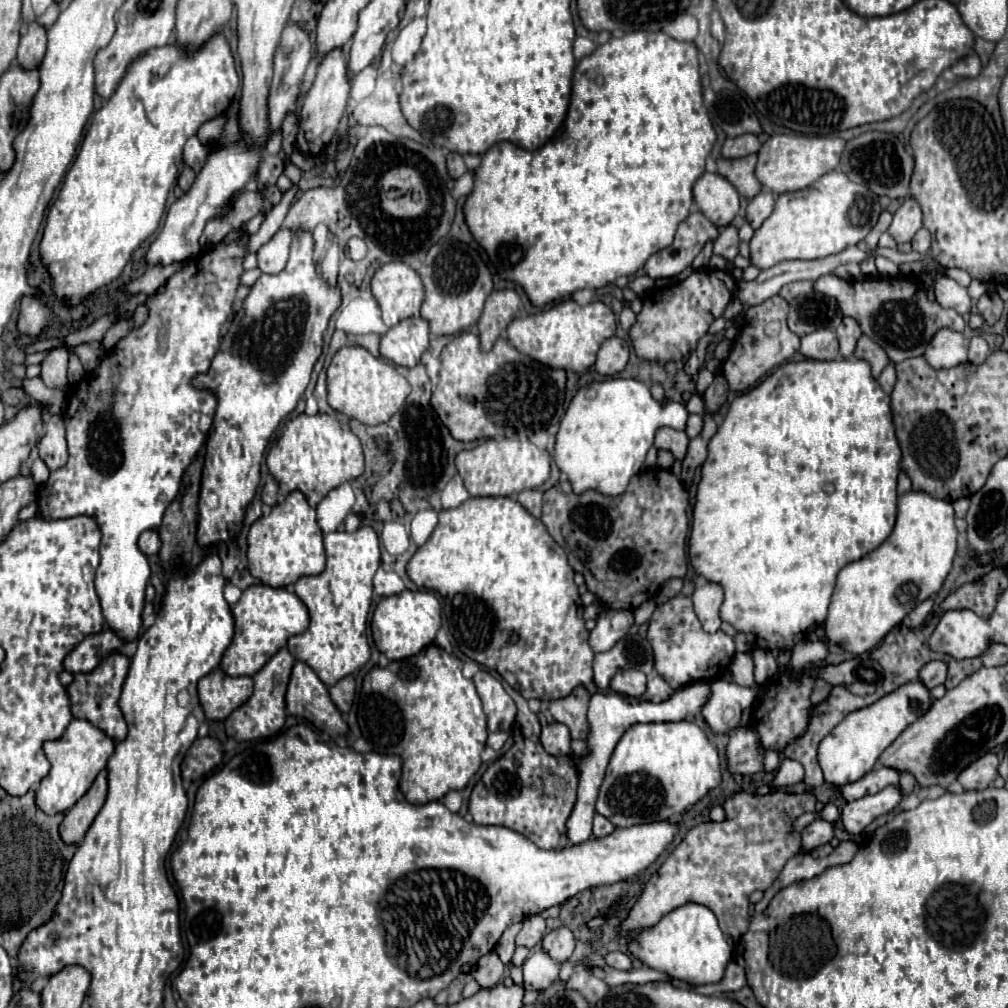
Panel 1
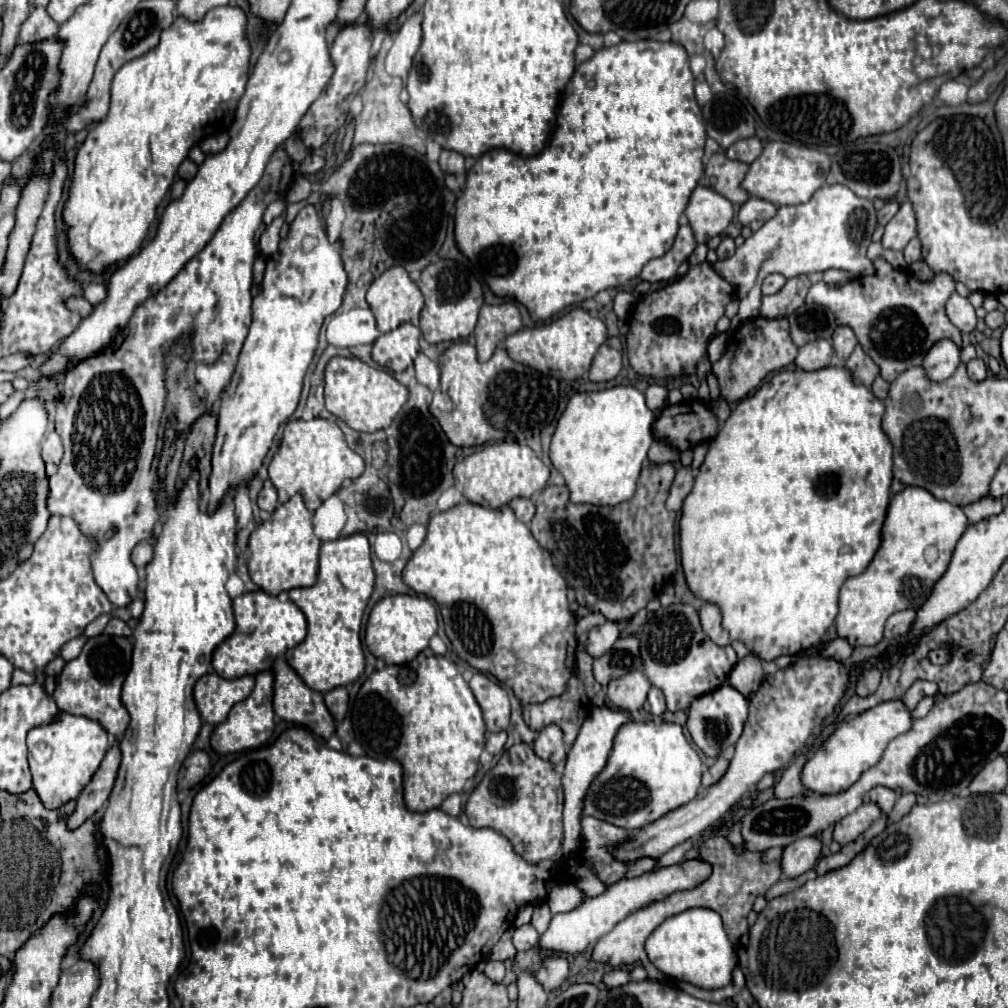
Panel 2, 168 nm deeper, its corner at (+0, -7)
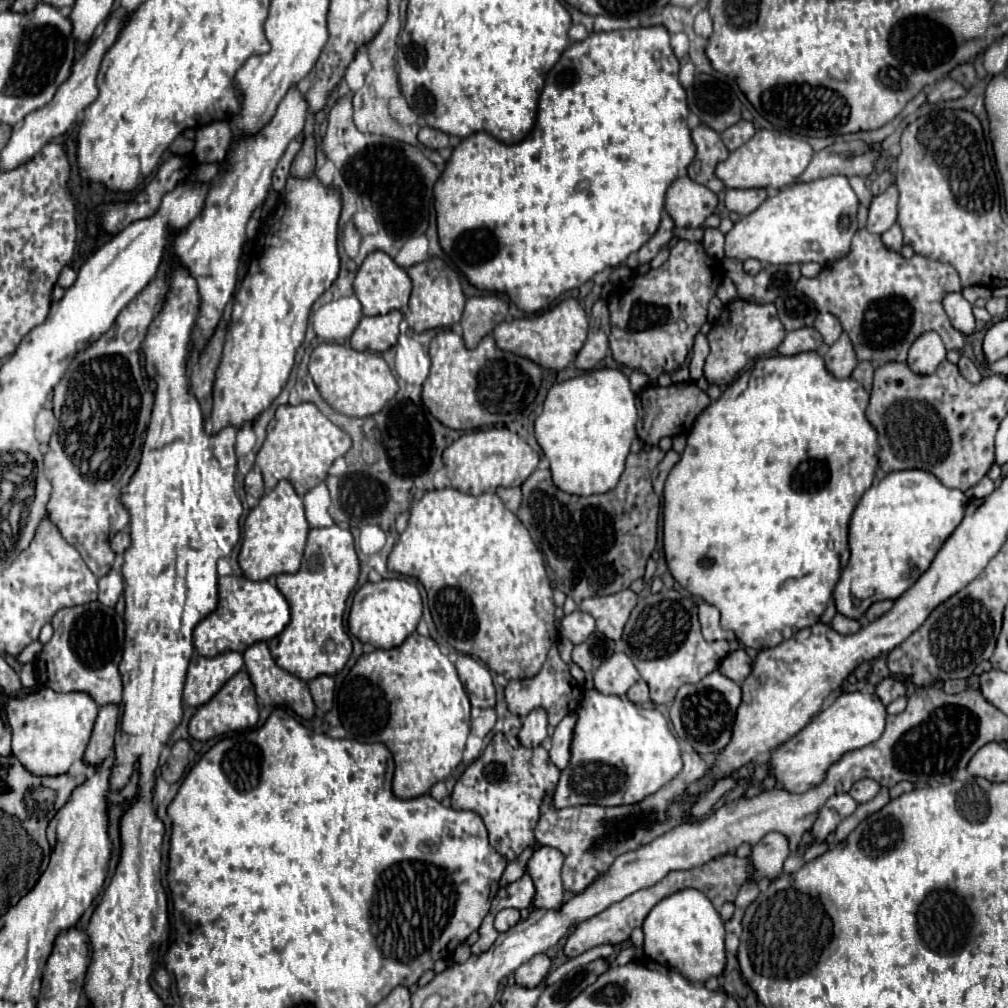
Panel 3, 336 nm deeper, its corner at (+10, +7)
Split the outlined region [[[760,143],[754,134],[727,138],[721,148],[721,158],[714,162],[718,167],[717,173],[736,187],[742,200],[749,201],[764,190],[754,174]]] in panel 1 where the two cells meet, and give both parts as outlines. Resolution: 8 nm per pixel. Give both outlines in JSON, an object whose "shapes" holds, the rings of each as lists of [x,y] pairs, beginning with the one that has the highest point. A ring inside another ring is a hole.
{"shapes":[[[[744,134],[738,137],[727,138],[721,148],[721,158],[741,159],[741,157],[745,157],[751,153],[757,153],[760,150],[760,143],[757,135],[754,134]]],[[[751,153],[741,159],[719,158],[714,162],[718,167],[717,173],[736,187],[742,200],[749,201],[764,190],[754,174],[757,159],[757,153]]]]}

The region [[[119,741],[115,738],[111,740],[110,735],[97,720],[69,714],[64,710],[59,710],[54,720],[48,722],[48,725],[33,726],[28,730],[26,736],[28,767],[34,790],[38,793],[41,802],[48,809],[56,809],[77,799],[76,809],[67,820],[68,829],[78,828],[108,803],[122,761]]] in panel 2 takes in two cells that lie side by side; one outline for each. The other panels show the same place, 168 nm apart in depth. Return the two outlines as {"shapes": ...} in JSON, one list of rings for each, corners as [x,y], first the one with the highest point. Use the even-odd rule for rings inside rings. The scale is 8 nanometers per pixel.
{"shapes":[[[[59,710],[48,725],[33,726],[26,736],[28,767],[34,790],[48,809],[77,799],[94,776],[112,740],[97,720]]],[[[112,738],[110,748],[98,770],[77,797],[76,809],[67,820],[68,829],[78,828],[108,803],[122,761],[119,741]]]]}

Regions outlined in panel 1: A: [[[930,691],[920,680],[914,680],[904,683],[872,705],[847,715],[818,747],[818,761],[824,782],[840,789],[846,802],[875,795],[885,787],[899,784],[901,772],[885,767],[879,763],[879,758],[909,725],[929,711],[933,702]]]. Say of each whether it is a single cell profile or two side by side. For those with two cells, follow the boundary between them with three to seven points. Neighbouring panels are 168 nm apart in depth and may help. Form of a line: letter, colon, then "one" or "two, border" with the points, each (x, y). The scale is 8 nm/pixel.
A: two, border (878, 763), (863, 776), (846, 783), (840, 789)

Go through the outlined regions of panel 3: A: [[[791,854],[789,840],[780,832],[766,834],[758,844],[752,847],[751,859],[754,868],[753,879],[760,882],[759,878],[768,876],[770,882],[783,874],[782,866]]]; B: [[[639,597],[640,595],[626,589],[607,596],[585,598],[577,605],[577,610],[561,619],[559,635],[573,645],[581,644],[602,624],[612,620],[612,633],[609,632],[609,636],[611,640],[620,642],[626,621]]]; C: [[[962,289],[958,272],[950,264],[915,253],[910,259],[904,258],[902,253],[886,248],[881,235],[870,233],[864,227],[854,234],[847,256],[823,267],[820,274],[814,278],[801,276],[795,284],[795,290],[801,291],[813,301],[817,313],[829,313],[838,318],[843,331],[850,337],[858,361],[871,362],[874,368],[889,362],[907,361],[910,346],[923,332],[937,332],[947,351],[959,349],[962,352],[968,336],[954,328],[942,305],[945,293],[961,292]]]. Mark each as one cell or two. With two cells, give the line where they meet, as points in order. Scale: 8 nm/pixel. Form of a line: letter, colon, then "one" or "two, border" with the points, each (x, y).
A: one
B: two, border (577, 609), (587, 611), (598, 627)
C: one

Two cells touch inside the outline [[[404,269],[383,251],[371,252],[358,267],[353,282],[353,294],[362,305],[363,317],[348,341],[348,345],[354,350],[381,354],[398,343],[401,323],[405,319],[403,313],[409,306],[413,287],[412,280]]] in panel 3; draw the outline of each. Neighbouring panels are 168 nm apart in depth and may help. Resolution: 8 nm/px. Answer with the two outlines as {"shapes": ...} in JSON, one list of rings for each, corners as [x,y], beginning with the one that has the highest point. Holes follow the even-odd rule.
{"shapes":[[[[374,251],[366,256],[362,265],[358,267],[353,282],[353,294],[362,305],[363,316],[378,316],[388,314],[393,310],[407,309],[413,285],[404,269],[398,266],[386,252]]],[[[393,310],[378,316],[363,316],[348,345],[362,352],[383,353],[398,343],[404,311]]]]}

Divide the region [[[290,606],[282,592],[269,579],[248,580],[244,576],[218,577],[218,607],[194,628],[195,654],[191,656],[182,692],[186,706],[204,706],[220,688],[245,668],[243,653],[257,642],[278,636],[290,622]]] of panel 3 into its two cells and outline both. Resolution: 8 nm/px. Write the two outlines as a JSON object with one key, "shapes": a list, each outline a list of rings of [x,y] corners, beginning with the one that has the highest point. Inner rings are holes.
{"shapes":[[[[244,576],[218,577],[218,607],[194,628],[195,654],[213,658],[223,652],[244,653],[257,642],[278,636],[290,622],[290,606],[282,592],[269,579],[248,580]]],[[[223,652],[213,658],[191,656],[182,692],[186,706],[204,706],[212,701],[220,688],[245,668],[243,653]]]]}

